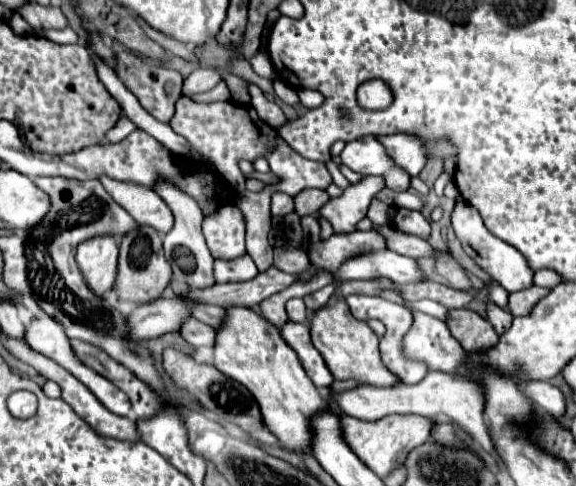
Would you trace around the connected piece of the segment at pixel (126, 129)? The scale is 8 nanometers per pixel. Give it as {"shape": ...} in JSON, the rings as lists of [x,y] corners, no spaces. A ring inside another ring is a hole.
{"shape":[[[122,115],[122,117],[118,119],[118,123],[106,133],[106,141],[108,141],[108,143],[118,143],[118,141],[122,141],[126,135],[130,135],[134,129],[136,129],[136,125],[134,125],[126,115]]]}

